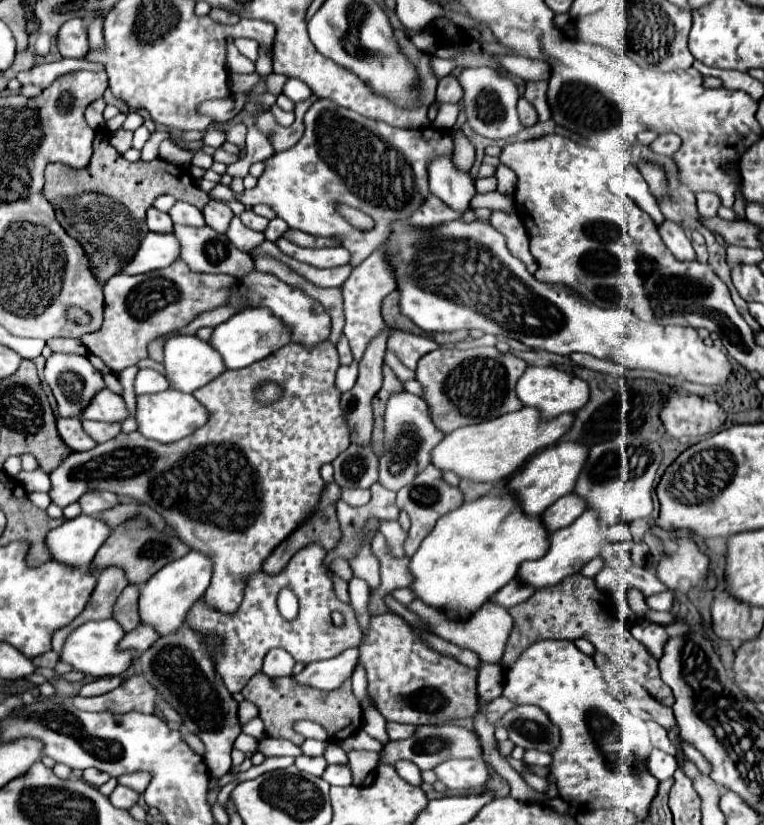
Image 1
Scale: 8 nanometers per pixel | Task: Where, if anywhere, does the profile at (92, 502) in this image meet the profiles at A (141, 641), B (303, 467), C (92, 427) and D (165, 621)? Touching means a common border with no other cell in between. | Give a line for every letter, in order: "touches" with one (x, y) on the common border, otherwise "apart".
A: apart
B: touches (102, 490)
C: apart
D: apart

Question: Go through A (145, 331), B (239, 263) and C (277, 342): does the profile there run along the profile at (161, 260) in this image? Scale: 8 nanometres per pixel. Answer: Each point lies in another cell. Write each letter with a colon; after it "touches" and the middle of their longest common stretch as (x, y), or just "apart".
A: touches (149, 271)
B: touches (177, 243)
C: apart

